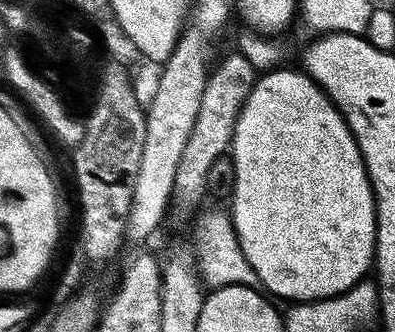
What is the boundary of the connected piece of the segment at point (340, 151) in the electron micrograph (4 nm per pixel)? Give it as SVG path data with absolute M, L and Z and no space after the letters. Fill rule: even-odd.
M275 69L263 74L254 85L254 91L248 97L244 109L240 113L240 121L236 125L232 160L234 159L234 207L232 218L234 228L244 249L244 257L248 257L248 265L254 270L253 278L259 279L271 296L279 295L282 299L291 299L291 304L320 302L322 299L336 298L346 294L360 281L371 274L376 263L378 245L378 206L374 203L374 187L364 165L364 157L356 145L356 137L348 129L344 117L336 109L336 105L312 81L309 75L301 70L282 71Z

